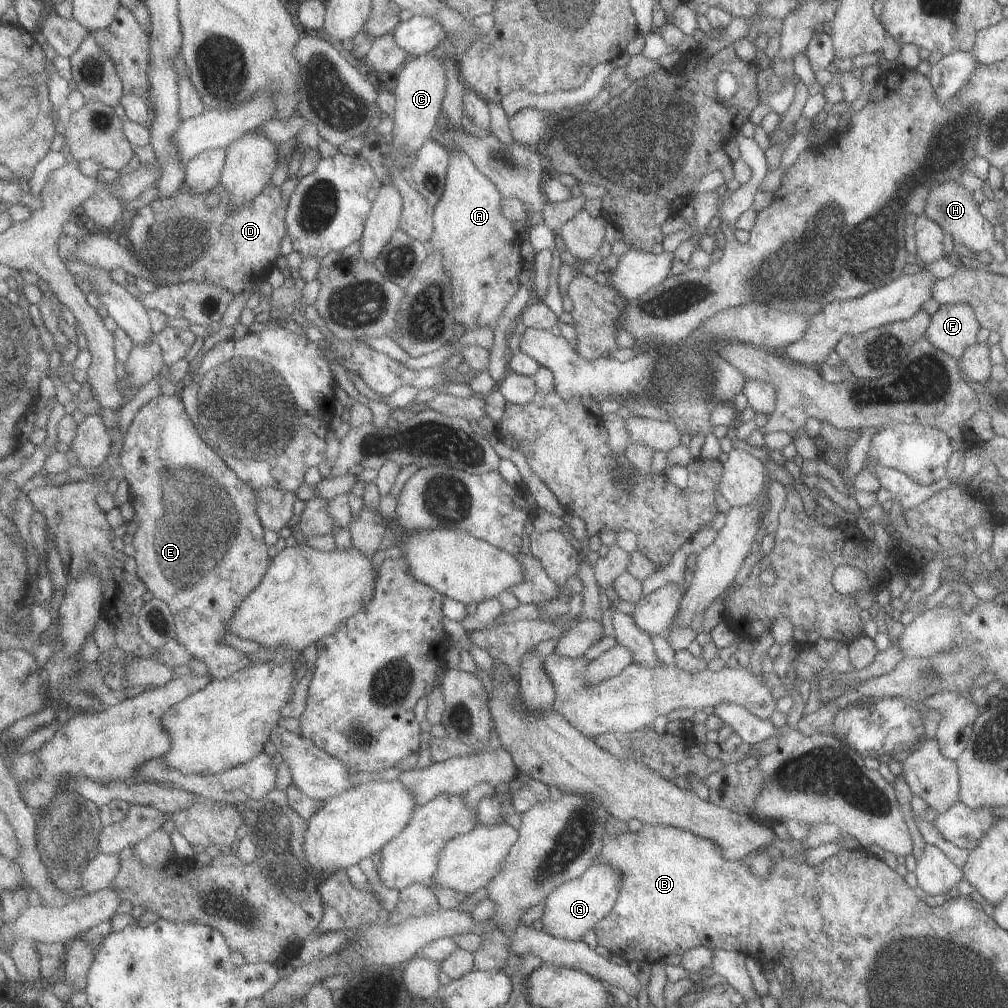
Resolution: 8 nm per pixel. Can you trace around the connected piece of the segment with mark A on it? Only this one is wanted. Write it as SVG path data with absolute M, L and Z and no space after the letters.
M457 149L452 151L451 167L447 172L447 187L443 199L435 207L435 234L429 246L431 251L444 254L445 271L452 281L453 296L456 296L455 315L458 327L464 326L473 333L478 327L495 330L498 318L502 316L506 304L520 288L520 244L518 234L512 228L512 221L502 211L503 195L497 186L476 168L470 155Z

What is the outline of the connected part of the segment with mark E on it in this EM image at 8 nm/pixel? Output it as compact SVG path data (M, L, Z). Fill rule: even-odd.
M180 393L157 396L137 412L136 418L125 436L121 464L123 465L125 479L130 484L130 502L135 508L134 521L139 525L133 536L132 544L137 548L134 558L137 560L140 578L148 585L154 596L165 600L171 606L177 622L177 639L196 658L206 662L214 678L230 679L232 675L248 668L253 662L248 653L239 651L230 644L229 622L233 619L241 604L263 583L267 572L271 570L274 559L270 556L270 547L264 539L267 528L259 515L258 492L251 484L242 480L240 475L227 463L227 460L224 460L224 457L211 444L208 444L207 440L204 440Z

